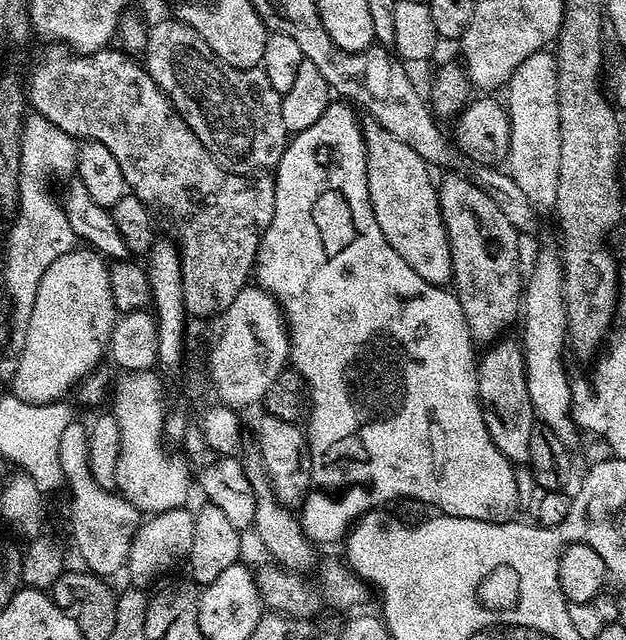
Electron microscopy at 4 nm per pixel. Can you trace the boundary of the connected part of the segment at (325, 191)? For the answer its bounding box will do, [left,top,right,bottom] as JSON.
[254,101,520,544]

